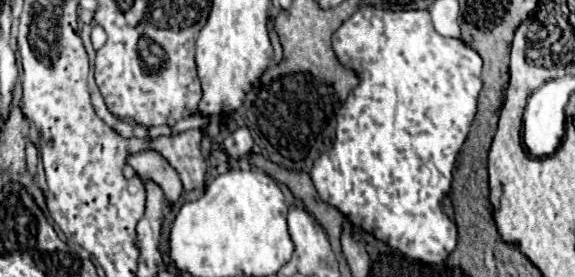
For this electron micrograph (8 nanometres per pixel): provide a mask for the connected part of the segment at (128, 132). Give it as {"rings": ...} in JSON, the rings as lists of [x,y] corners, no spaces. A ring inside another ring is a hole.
{"rings":[[[90,68],[90,76],[88,76],[88,90],[90,90],[90,96],[92,96],[92,106],[96,110],[96,114],[110,126],[114,128],[122,138],[142,138],[142,140],[150,140],[148,136],[148,128],[144,126],[138,126],[138,124],[132,124],[132,122],[126,122],[126,120],[120,120],[116,118],[104,104],[102,96],[100,96],[100,90],[94,82],[94,68]]]}

